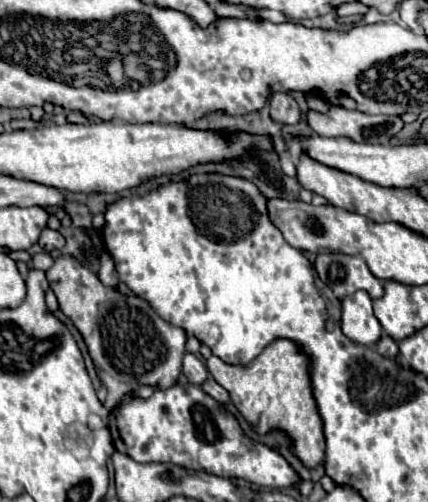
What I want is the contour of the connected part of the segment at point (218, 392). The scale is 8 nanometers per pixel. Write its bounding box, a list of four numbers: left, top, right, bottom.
[202,378,230,404]

